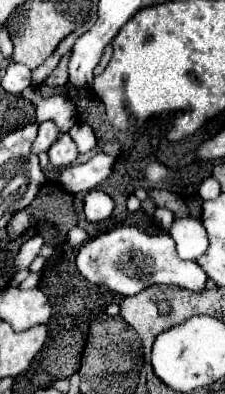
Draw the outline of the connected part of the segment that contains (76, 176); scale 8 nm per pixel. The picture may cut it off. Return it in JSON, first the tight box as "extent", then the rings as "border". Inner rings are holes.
{"extent":[59,153,115,193],"border":[[[107,153],[93,155],[87,163],[69,167],[61,177],[59,183],[65,187],[67,193],[79,193],[79,191],[91,191],[99,183],[103,183],[111,171],[113,171],[115,159]]]}

